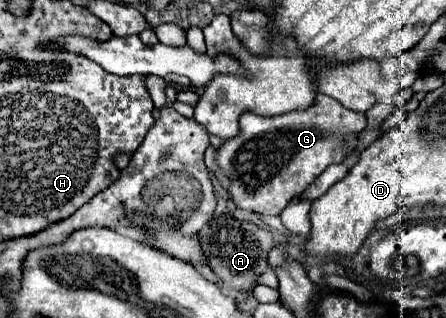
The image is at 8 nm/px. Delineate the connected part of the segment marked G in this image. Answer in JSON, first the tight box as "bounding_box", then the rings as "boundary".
{"bounding_box":[216,93,366,215],"boundary":[[[318,93],[316,103],[304,111],[290,111],[276,117],[256,117],[256,115],[242,115],[240,117],[240,135],[224,141],[218,149],[216,163],[222,171],[232,179],[230,197],[232,201],[248,211],[260,215],[280,215],[280,211],[298,197],[314,179],[332,163],[344,163],[344,159],[352,153],[344,147],[344,139],[350,133],[360,133],[366,127],[366,115],[362,112],[350,111],[336,99]]]}

